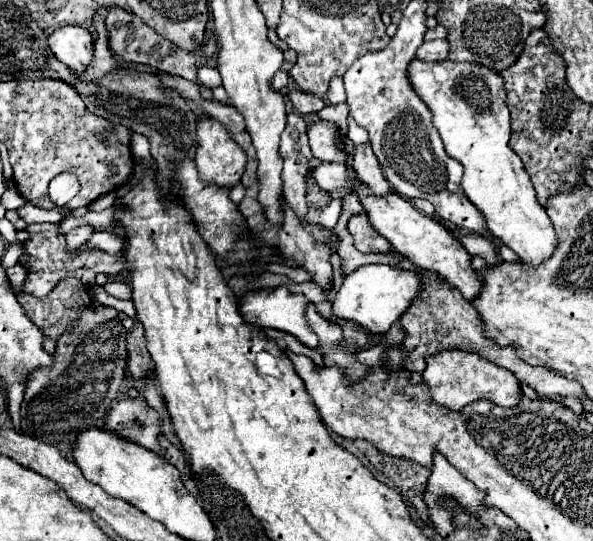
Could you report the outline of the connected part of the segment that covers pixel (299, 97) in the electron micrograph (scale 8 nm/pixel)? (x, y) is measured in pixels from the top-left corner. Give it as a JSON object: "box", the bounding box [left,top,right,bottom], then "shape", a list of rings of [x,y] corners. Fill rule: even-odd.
{"box":[288,88,324,114],"shape":[[[296,88],[290,90],[288,96],[290,96],[296,112],[300,112],[300,114],[312,114],[312,112],[318,112],[318,110],[324,108],[324,102],[320,98],[312,96],[312,94],[304,94],[304,92],[296,90]]]}

